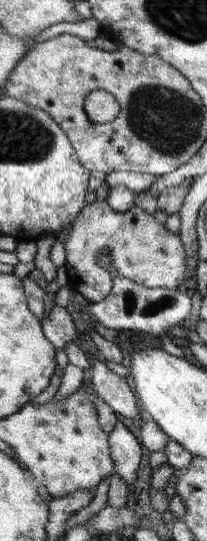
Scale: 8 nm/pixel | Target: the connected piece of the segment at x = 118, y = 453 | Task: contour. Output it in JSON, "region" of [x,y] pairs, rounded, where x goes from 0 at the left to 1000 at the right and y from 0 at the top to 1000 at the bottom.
{"region":[[[580,773],[541,795],[522,797],[527,839],[541,847],[546,874],[614,898],[657,885],[686,830],[657,808],[599,787]]]}

